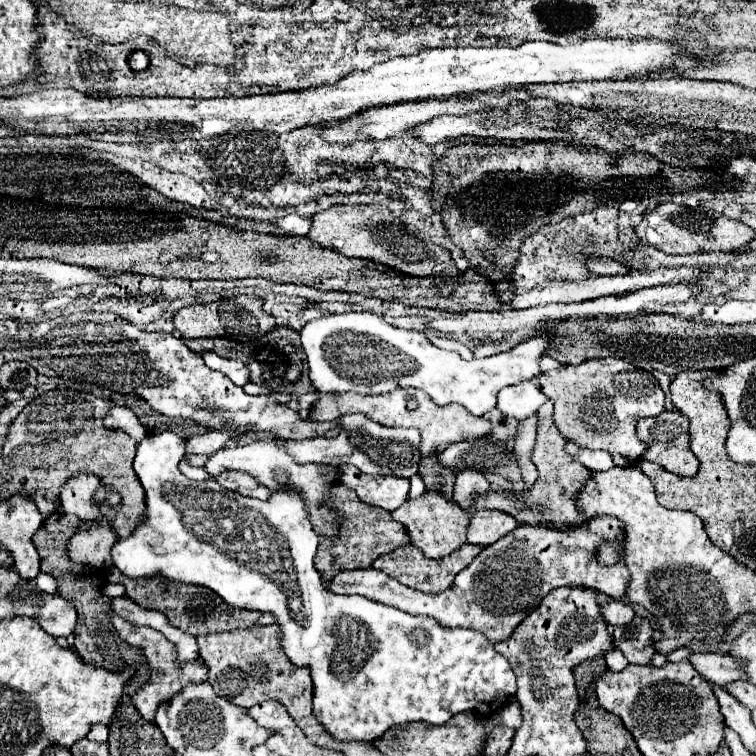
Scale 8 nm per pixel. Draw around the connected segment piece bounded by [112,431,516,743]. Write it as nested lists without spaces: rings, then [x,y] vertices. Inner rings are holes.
[[[164,431],[164,433],[158,433],[158,435],[148,435],[144,441],[140,441],[138,451],[136,451],[136,459],[134,459],[134,471],[136,471],[136,475],[138,475],[144,491],[146,491],[144,521],[136,527],[136,531],[128,539],[118,539],[116,541],[116,545],[112,547],[114,565],[120,569],[120,573],[124,573],[126,577],[132,577],[132,579],[152,577],[152,575],[162,573],[164,577],[176,579],[180,583],[204,585],[204,587],[212,589],[214,593],[218,593],[232,607],[258,609],[258,611],[276,615],[280,631],[282,631],[282,649],[284,649],[284,653],[290,657],[290,661],[294,665],[308,665],[310,667],[310,675],[312,675],[312,683],[314,683],[314,699],[312,699],[314,709],[312,709],[312,715],[320,721],[320,725],[326,731],[330,731],[332,739],[342,741],[342,743],[346,743],[346,741],[368,741],[370,743],[394,725],[404,725],[414,721],[426,721],[431,725],[441,725],[446,723],[452,715],[460,713],[460,711],[476,711],[480,715],[492,715],[516,693],[516,675],[512,673],[508,661],[500,653],[494,651],[494,645],[482,633],[472,631],[472,629],[442,629],[430,617],[414,617],[414,615],[404,613],[400,609],[380,605],[376,601],[368,601],[360,595],[348,595],[346,597],[346,595],[330,593],[326,589],[326,585],[322,583],[320,573],[312,565],[312,559],[314,559],[316,547],[318,547],[318,535],[316,535],[316,531],[312,531],[312,523],[308,523],[308,511],[304,511],[304,499],[300,499],[300,495],[296,495],[296,491],[288,491],[288,487],[284,487],[284,489],[272,491],[268,501],[260,501],[260,499],[236,495],[234,491],[224,491],[224,487],[220,487],[214,479],[190,481],[188,477],[184,477],[180,473],[179,469],[179,463],[185,453],[185,440],[180,439],[172,431]]]

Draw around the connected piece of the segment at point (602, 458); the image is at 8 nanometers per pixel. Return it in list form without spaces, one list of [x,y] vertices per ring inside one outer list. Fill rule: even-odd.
[[[580,447],[580,451],[574,455],[574,459],[580,465],[584,465],[586,469],[590,469],[592,473],[594,471],[606,471],[606,469],[614,467],[612,455],[608,451],[602,451],[602,449],[586,449],[586,447]]]

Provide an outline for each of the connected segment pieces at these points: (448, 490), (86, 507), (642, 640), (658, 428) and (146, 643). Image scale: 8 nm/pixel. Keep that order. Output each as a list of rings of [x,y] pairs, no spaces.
[[[432,453],[432,455],[420,459],[418,475],[422,477],[422,481],[426,483],[428,489],[440,487],[440,491],[444,491],[444,495],[448,495],[448,499],[452,499],[454,473],[452,473],[450,469],[442,467],[442,465],[436,461],[436,453]]]
[[[76,475],[72,477],[60,493],[60,507],[68,515],[76,515],[80,521],[92,521],[100,515],[96,509],[96,503],[92,503],[92,493],[96,493],[96,487],[100,485],[100,479],[96,475]]]
[[[636,615],[632,623],[624,627],[614,627],[614,645],[626,655],[630,663],[636,665],[650,665],[650,657],[654,655],[652,639],[652,625],[646,617]]]
[[[676,409],[672,411],[662,411],[662,415],[656,417],[646,417],[640,419],[636,425],[636,435],[640,441],[646,443],[646,451],[642,455],[642,459],[658,463],[660,467],[664,467],[670,473],[676,475],[686,475],[692,477],[698,471],[698,459],[696,455],[690,451],[690,435],[688,435],[688,419],[684,419],[682,413],[678,413]]]
[[[110,611],[110,617],[112,617],[112,623],[114,623],[118,635],[120,635],[126,643],[130,643],[130,645],[134,645],[134,647],[142,647],[144,655],[148,657],[148,663],[150,663],[150,669],[152,669],[152,677],[150,677],[148,685],[132,697],[132,703],[136,705],[136,709],[140,711],[140,715],[142,715],[146,721],[154,721],[156,705],[160,705],[162,701],[168,701],[182,685],[186,685],[188,681],[196,681],[196,683],[206,681],[208,667],[206,667],[204,663],[200,663],[200,661],[192,661],[192,663],[186,663],[186,665],[176,665],[176,663],[174,663],[174,659],[176,659],[176,649],[174,649],[174,645],[172,645],[164,635],[160,635],[158,631],[154,631],[154,629],[150,629],[150,627],[136,627],[136,625],[124,621],[122,617],[114,615],[112,611]]]

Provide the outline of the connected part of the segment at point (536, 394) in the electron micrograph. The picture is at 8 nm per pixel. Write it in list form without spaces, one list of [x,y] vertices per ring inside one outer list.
[[[524,381],[518,385],[504,387],[498,393],[496,407],[502,411],[502,415],[512,417],[516,421],[524,421],[530,415],[534,415],[538,411],[538,407],[546,401],[548,401],[548,397],[542,393],[542,389],[538,385],[534,385],[532,381]]]

